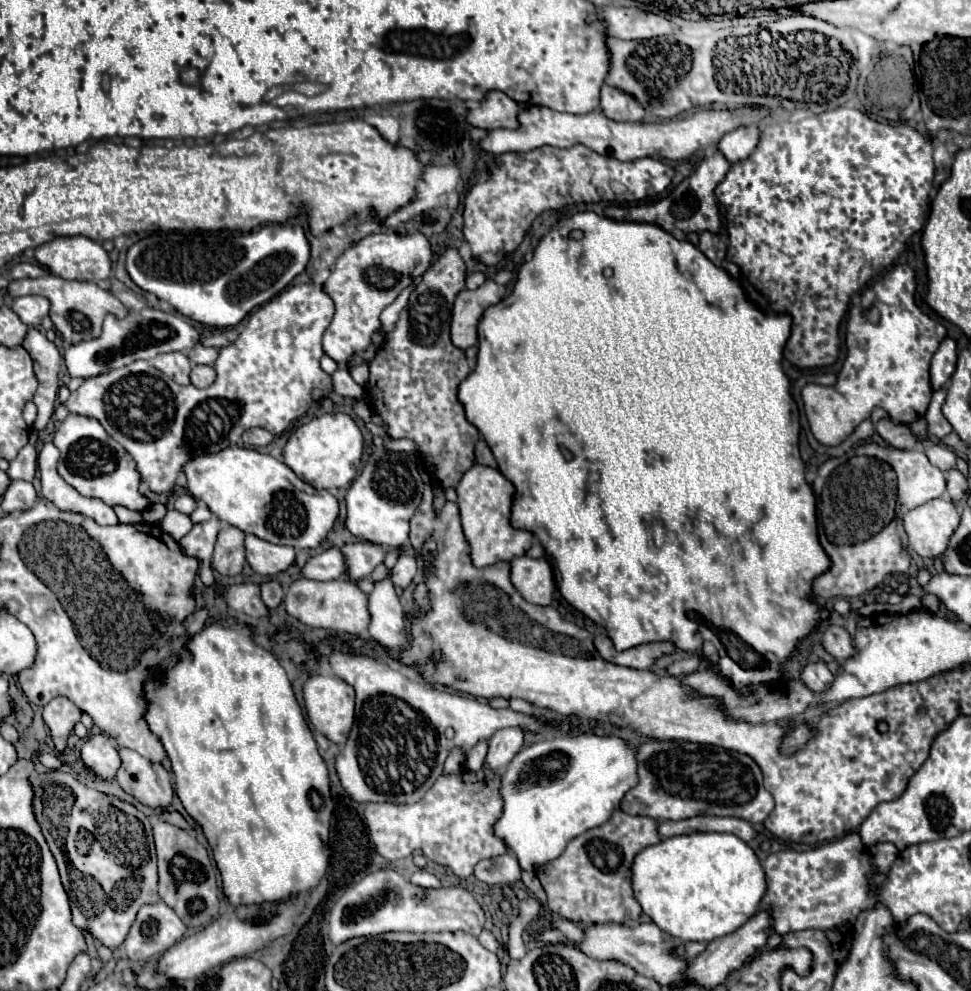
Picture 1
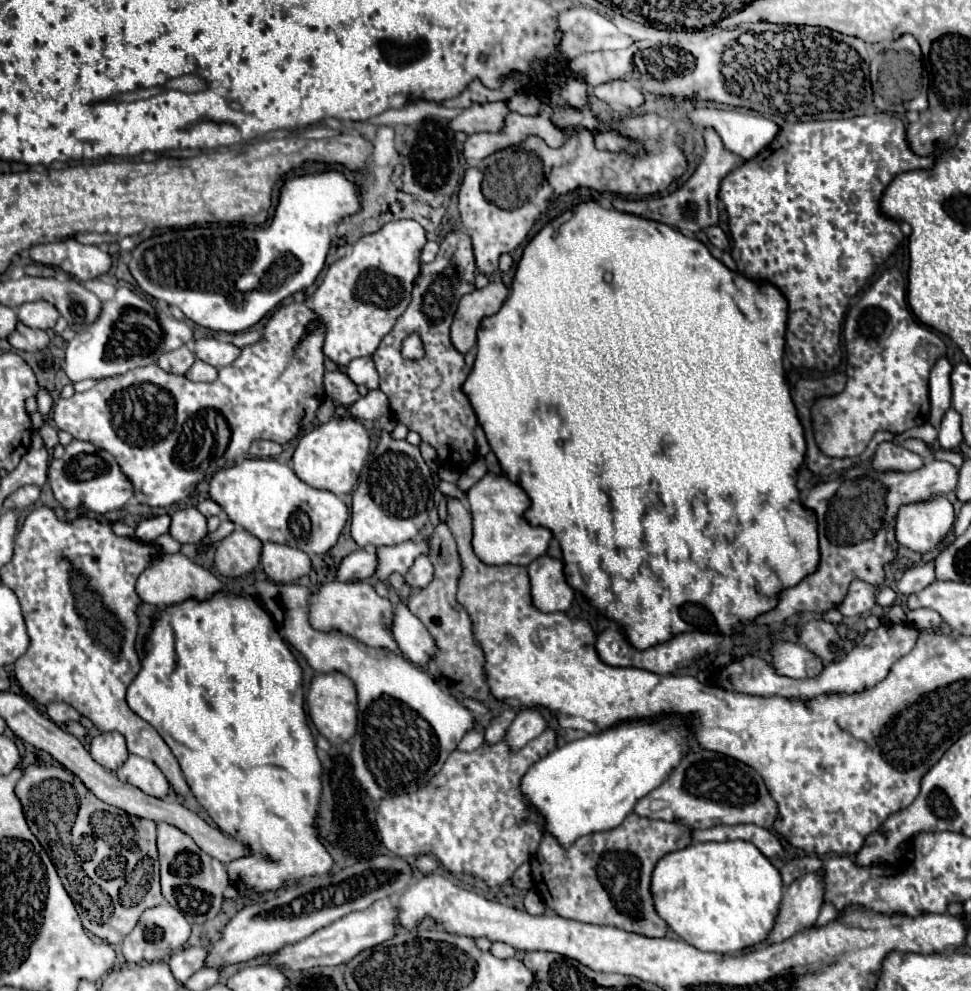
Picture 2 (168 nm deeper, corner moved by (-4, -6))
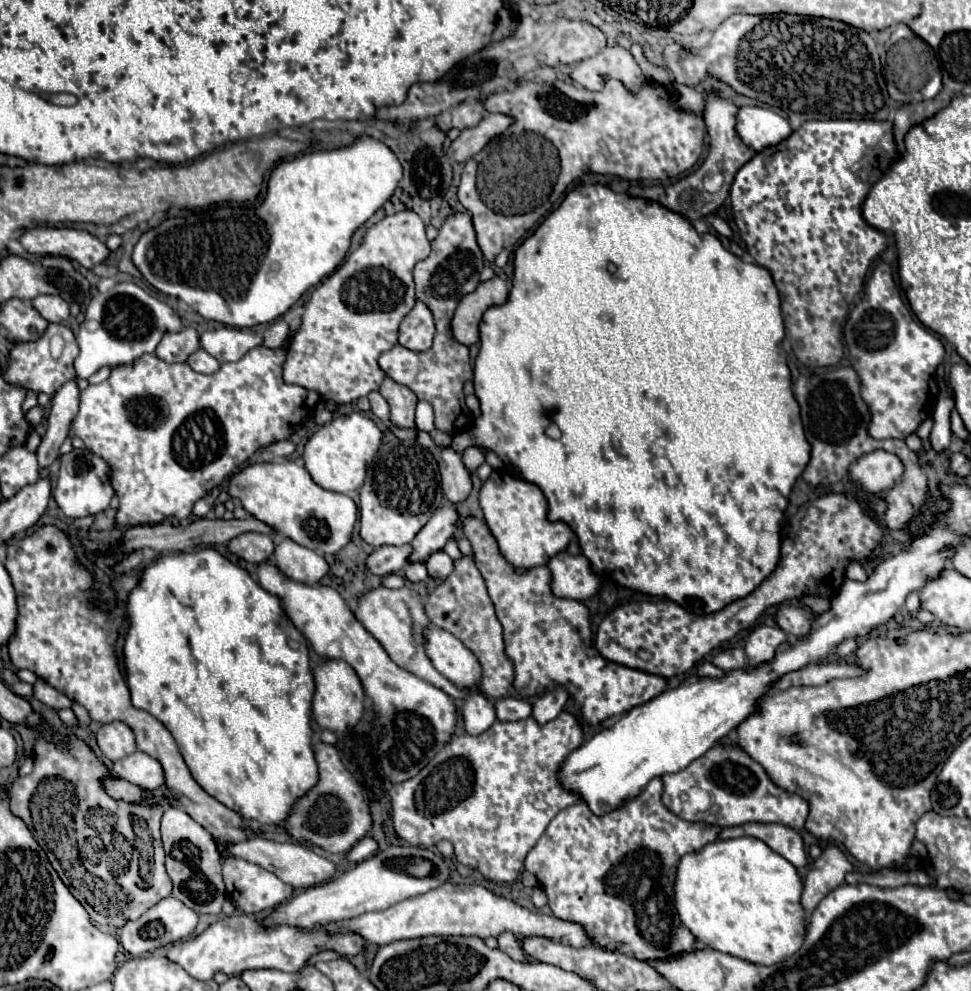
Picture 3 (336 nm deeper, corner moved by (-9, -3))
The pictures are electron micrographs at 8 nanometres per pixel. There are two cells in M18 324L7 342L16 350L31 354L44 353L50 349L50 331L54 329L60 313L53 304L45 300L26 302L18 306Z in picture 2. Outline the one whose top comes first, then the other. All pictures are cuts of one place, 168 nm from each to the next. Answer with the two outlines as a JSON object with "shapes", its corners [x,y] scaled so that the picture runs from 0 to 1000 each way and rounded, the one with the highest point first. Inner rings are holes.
{"shapes":[[[[46,303],[27,305],[19,309],[18,320],[20,325],[40,333],[51,335],[56,332],[62,316],[55,307]]],[[[19,324],[16,334],[7,341],[7,345],[16,353],[23,353],[32,357],[45,356],[54,349],[50,348],[51,341],[49,341],[49,338],[53,339],[51,335],[31,331]]]]}

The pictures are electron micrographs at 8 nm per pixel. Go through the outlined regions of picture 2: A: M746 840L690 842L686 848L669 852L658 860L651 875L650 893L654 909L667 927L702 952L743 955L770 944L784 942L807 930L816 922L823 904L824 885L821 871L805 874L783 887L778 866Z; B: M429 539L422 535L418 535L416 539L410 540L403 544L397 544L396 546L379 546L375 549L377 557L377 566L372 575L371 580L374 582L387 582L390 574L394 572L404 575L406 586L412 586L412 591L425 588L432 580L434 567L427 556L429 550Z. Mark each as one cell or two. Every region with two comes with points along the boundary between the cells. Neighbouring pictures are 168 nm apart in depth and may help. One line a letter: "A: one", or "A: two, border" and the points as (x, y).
A: two, border (783, 887), (773, 926), (765, 938), (758, 943), (747, 945), (737, 953)
B: two, border (426, 555), (422, 553), (407, 569), (405, 575)

